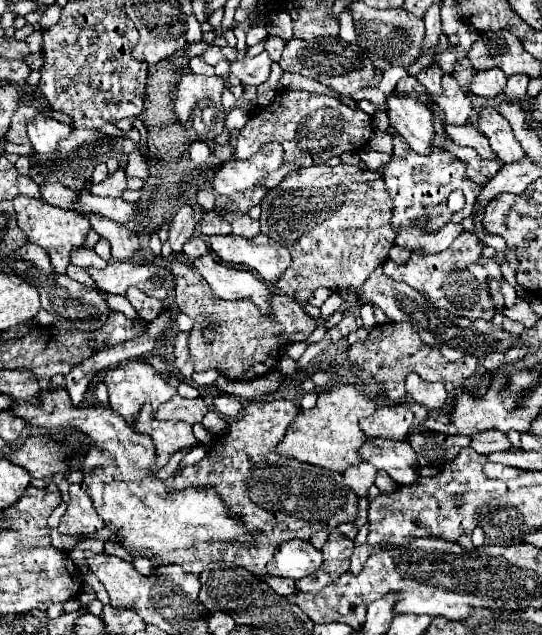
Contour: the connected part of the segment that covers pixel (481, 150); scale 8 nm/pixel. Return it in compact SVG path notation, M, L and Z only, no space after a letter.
M430 102L430 108L432 108L434 116L438 116L438 118L442 120L444 130L446 130L446 134L450 136L450 140L452 140L454 144L458 144L458 146L470 146L470 148L474 148L482 158L496 158L496 154L492 152L490 144L488 144L488 138L486 138L482 132L478 132L478 128L474 128L470 122L466 122L466 124L462 124L462 126L446 124L446 122L444 122L444 112L442 112L434 102Z

